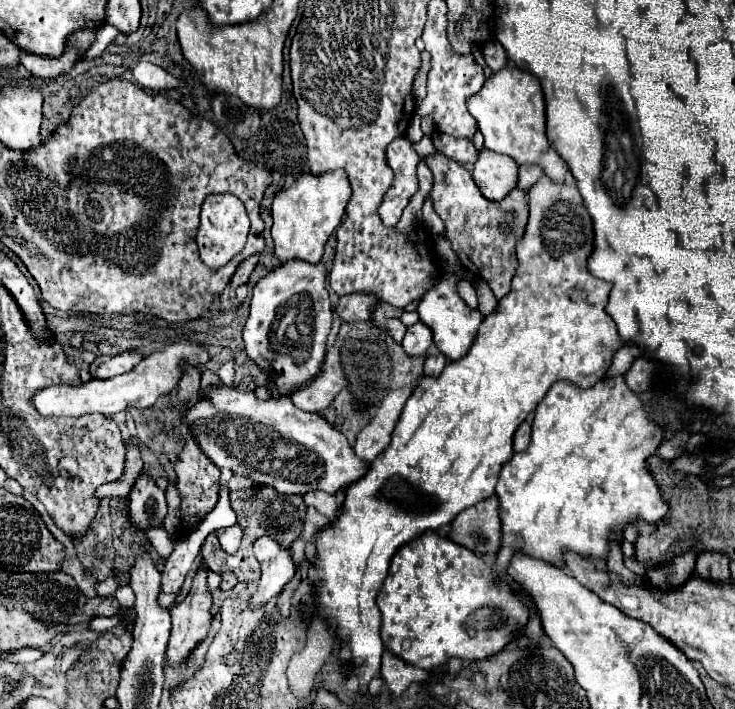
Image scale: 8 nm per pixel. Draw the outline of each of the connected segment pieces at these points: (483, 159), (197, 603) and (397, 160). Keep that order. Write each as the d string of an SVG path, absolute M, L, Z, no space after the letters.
M481 148L471 176L485 198L501 200L511 188L515 188L517 168L519 166L511 158Z
M201 564L195 570L187 598L171 610L173 628L167 646L167 660L179 664L189 652L207 636L211 624L211 602L213 594L207 586L207 574L211 570L207 564Z
M405 136L395 138L387 146L387 162L395 172L395 180L379 208L379 214L385 226L395 226L399 222L403 208L407 206L409 198L417 192L419 184L417 184L415 170L417 170L419 160L421 158L411 148L411 142Z

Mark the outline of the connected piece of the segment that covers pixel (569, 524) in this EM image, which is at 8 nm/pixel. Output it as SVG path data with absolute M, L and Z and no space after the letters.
M623 376L605 378L587 390L581 390L571 382L563 380L551 386L547 396L535 410L529 448L525 452L515 452L513 458L503 464L497 484L499 516L501 516L501 548L493 564L493 574L503 584L507 584L529 610L529 620L523 628L515 632L515 640L511 642L511 646L515 646L519 640L527 640L527 644L539 646L541 638L545 638L537 606L533 606L535 602L507 574L511 558L517 552L521 552L561 568L565 566L565 550L571 550L585 558L607 560L611 544L623 542L623 530L627 524L635 524L637 520L657 524L665 516L667 504L661 500L657 484L651 478L645 460L651 454L655 454L657 446L661 444L661 438L663 430L649 418L645 406L627 388Z

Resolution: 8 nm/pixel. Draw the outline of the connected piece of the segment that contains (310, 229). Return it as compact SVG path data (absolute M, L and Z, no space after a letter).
M343 170L325 172L321 176L303 174L299 182L291 188L277 192L271 208L273 216L273 242L275 242L275 256L279 262L289 260L305 260L317 264L323 256L325 242L333 234L333 230L341 224L341 216L345 212L345 204L349 200L351 186L347 174Z

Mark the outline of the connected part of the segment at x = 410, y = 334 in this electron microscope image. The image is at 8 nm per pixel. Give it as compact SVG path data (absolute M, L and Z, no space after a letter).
M417 322L411 328L407 328L401 344L409 356L423 356L427 348L433 344L433 334L423 322Z

